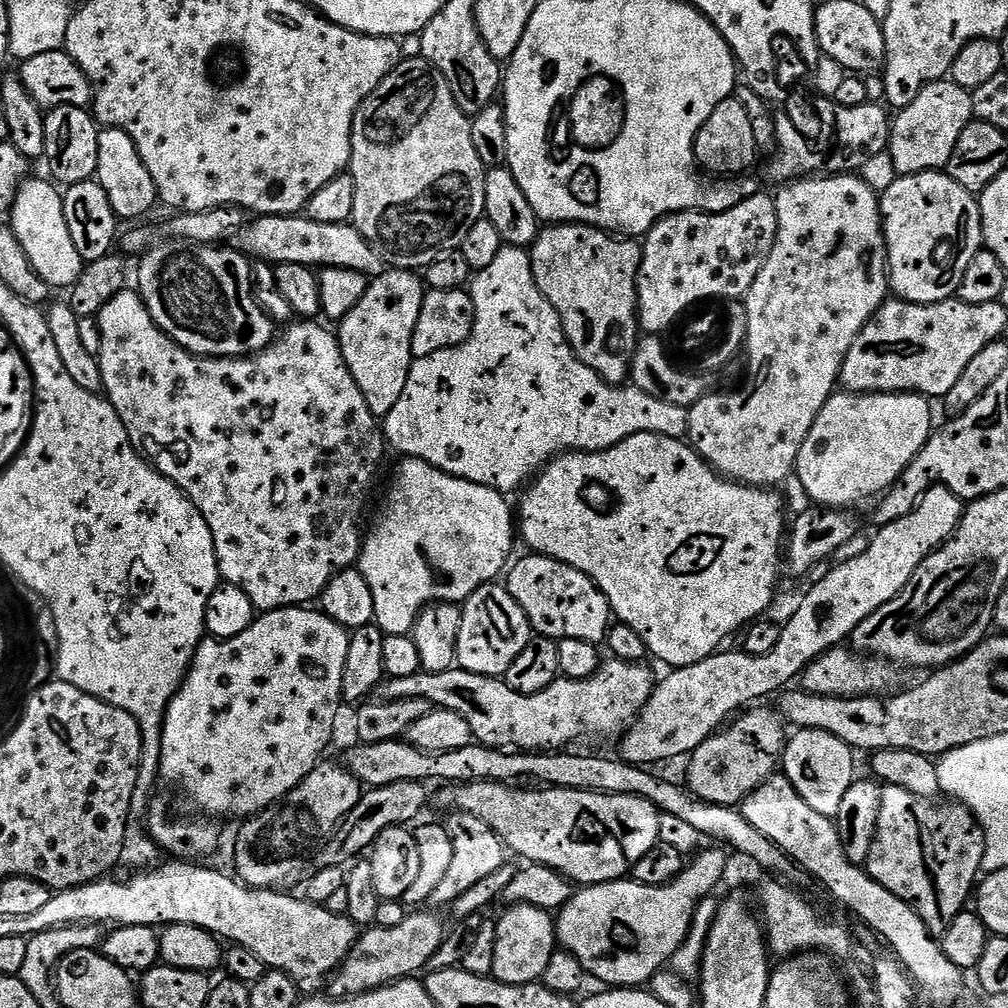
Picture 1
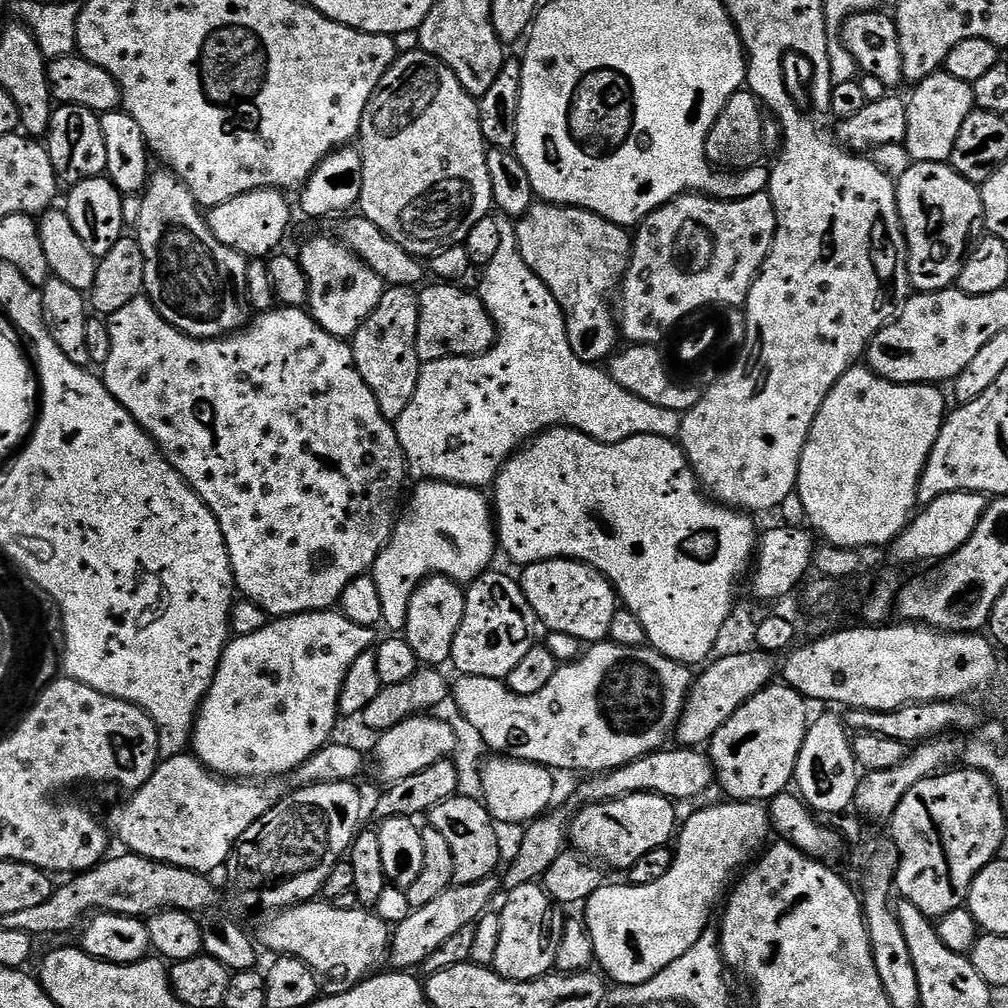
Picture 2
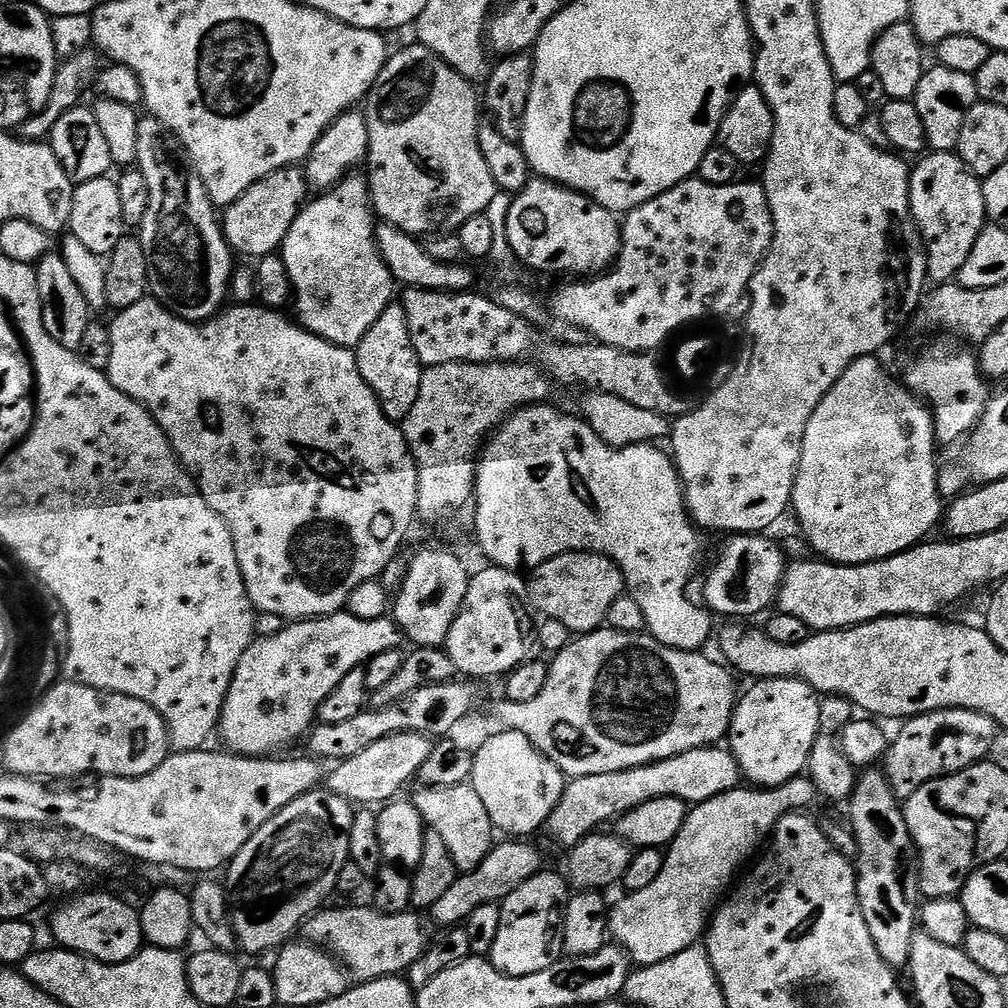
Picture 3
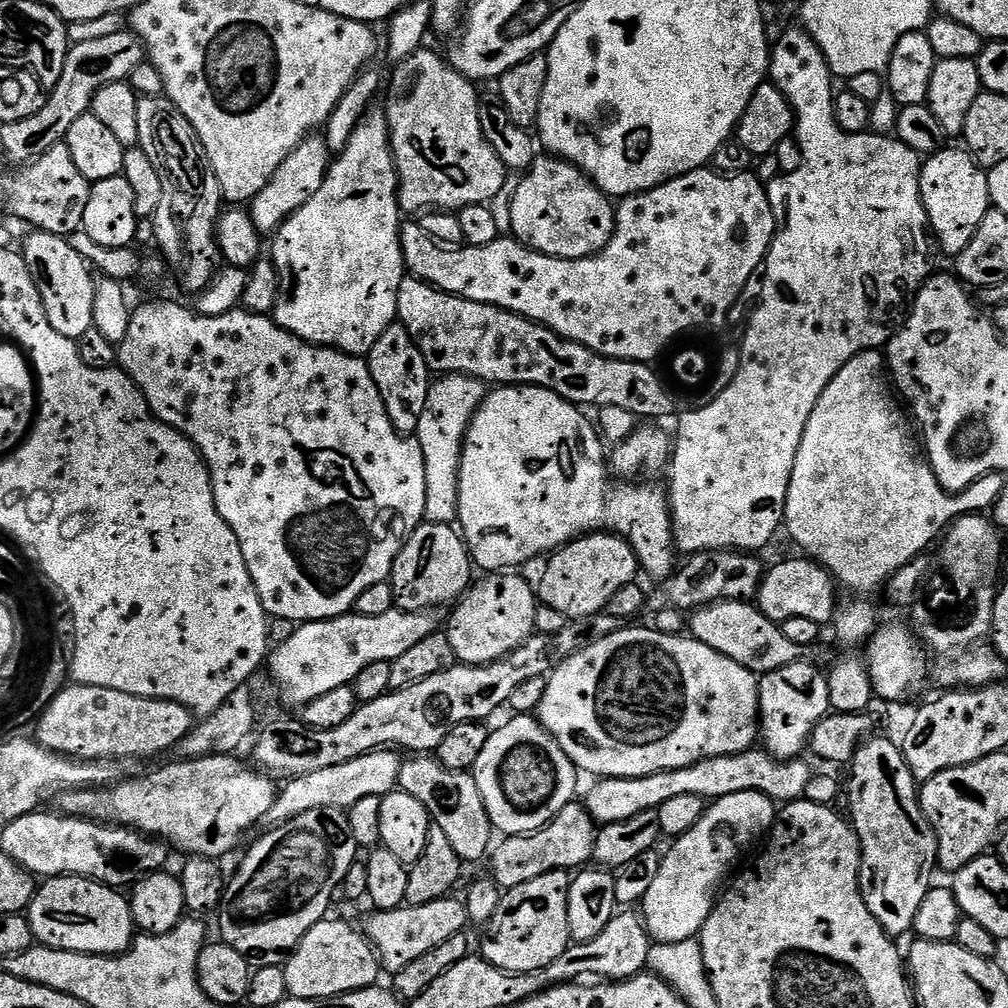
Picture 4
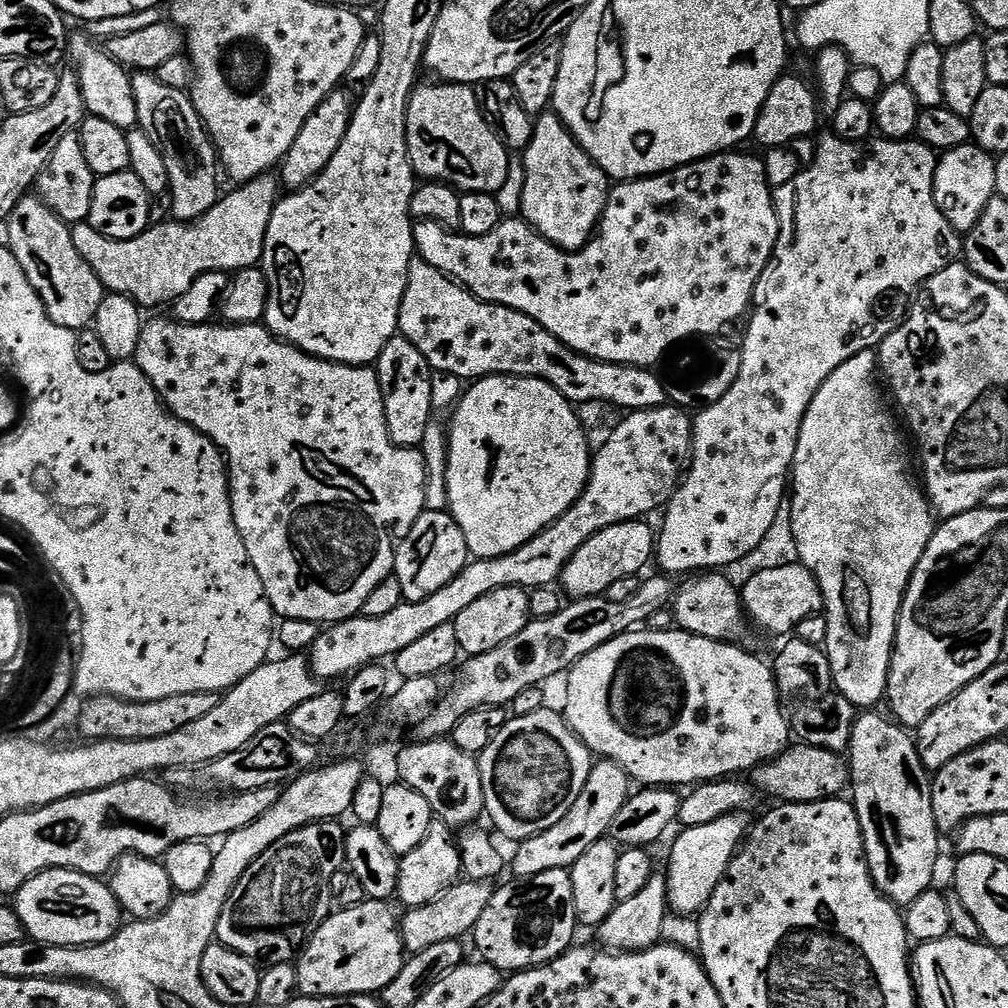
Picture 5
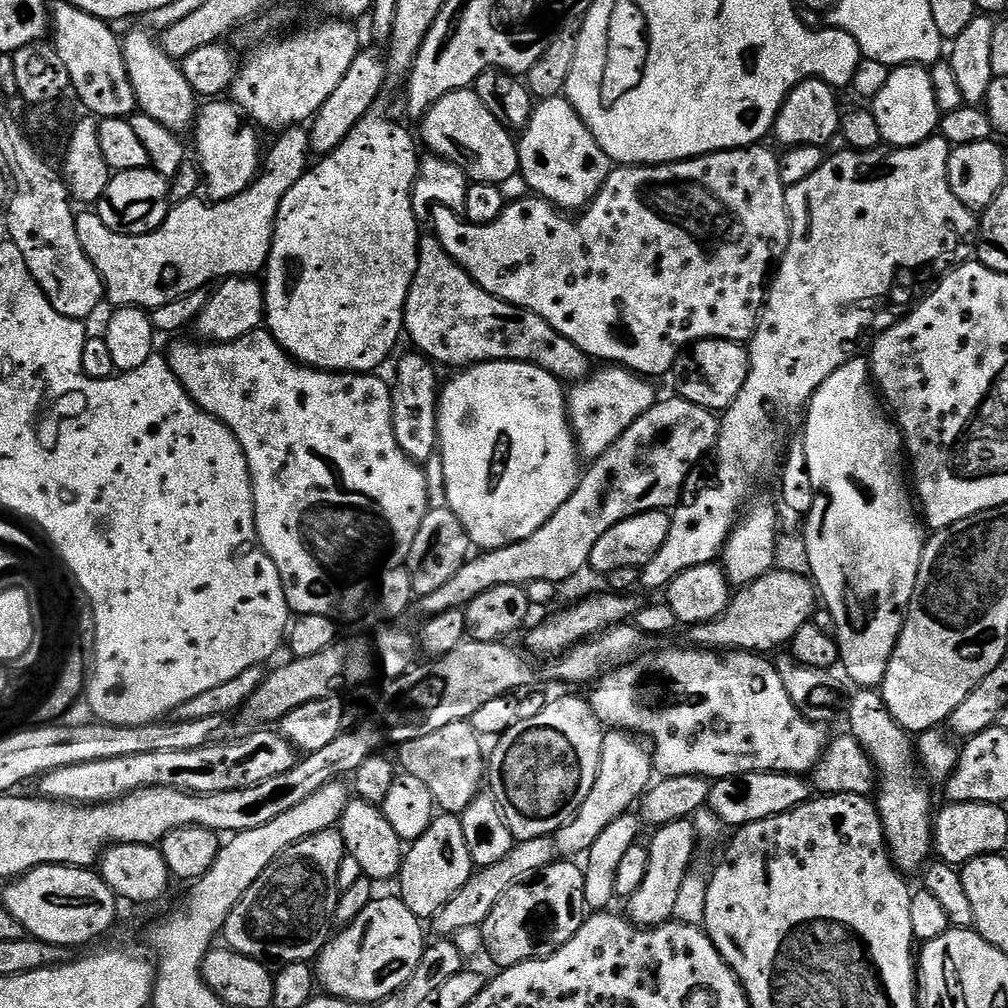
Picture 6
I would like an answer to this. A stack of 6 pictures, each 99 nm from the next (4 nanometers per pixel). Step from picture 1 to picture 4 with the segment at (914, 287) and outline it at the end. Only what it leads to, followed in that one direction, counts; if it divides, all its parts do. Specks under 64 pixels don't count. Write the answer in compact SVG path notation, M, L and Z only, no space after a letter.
M946 146L941 152L927 157L920 166L920 193L926 206L928 223L934 233L935 243L949 258L960 255L970 238L982 226L990 207L988 174L963 147Z

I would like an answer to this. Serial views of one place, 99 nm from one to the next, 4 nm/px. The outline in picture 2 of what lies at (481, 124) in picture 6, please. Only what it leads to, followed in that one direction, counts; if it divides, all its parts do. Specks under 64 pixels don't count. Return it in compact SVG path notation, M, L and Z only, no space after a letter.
M415 50L397 55L396 60L386 70L386 74L378 82L370 102L366 102L366 110L362 114L360 123L360 134L358 137L358 147L362 158L362 194L358 205L359 215L366 217L390 242L398 242L402 250L406 250L410 255L417 258L430 258L435 252L440 252L443 248L449 248L455 244L463 244L466 234L474 230L474 222L482 222L493 211L492 183L490 182L490 170L488 169L488 148L482 138L480 129L480 106L477 97L469 94L458 82L454 70L446 67L436 56L423 50Z

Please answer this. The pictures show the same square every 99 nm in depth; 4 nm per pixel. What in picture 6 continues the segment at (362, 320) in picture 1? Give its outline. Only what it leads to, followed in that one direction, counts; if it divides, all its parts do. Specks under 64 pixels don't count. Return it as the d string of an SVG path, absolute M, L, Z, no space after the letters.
M411 354L404 356L396 364L396 377L391 377L392 390L392 429L398 446L410 459L421 466L428 463L431 456L437 455L438 422L436 409L438 407L438 383L433 361L427 356Z

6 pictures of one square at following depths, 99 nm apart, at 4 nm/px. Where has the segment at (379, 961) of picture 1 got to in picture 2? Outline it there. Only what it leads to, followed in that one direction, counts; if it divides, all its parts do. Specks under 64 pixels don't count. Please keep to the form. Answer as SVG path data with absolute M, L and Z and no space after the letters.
M495 875L473 884L453 884L451 888L438 894L438 898L426 902L426 906L411 909L409 916L391 929L391 967L396 970L419 969L424 960L430 958L430 954L434 954L434 950L438 950L442 942L447 942L455 932L462 930L462 926L476 924L480 920L479 916L487 910L488 903L495 898L496 884L498 888Z

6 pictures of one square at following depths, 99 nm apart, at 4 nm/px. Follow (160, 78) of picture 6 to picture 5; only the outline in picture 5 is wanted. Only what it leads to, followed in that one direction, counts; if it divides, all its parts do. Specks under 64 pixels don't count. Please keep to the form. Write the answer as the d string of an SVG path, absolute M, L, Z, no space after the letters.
M136 72L132 76L132 93L138 106L136 122L139 131L147 134L150 142L158 146L166 162L168 192L173 198L171 215L180 222L196 220L216 205L218 157L208 129L204 127L198 110L192 105L191 95L183 88L166 86L166 82L150 72Z

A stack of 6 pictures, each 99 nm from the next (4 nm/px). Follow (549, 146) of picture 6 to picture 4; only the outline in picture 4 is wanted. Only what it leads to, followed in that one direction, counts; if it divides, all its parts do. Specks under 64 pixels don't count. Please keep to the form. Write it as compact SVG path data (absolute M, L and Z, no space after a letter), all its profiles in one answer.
M544 154L537 158L531 168L527 169L527 171L520 176L520 184L516 187L516 193L512 199L512 205L510 206L510 218L508 219L508 223L510 225L511 235L519 240L521 244L535 250L535 252L541 252L547 256L557 256L559 260L581 260L587 256L594 256L604 248L607 248L610 238L616 232L616 208L608 195L605 194L583 170L575 168L569 160L561 160L551 154Z

